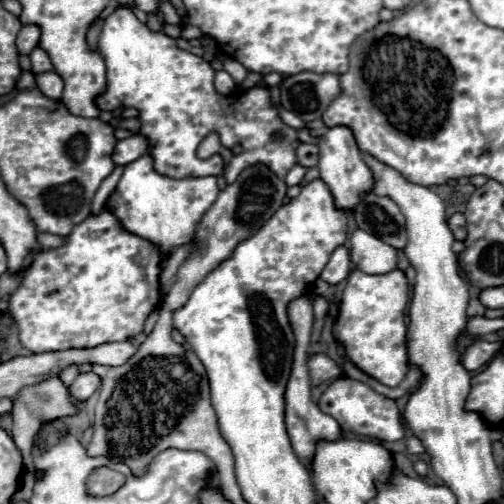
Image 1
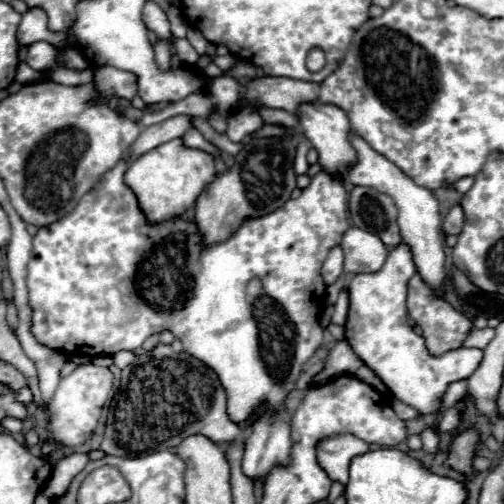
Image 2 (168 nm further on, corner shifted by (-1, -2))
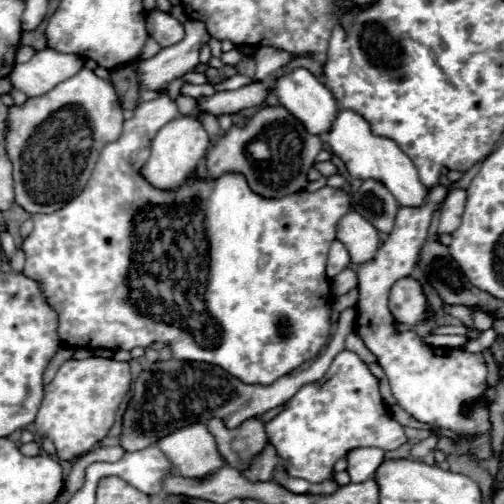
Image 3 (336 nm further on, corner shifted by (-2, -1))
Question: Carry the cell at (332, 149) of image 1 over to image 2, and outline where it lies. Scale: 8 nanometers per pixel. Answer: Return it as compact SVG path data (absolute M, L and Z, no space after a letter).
M301 103L297 109L297 117L299 123L303 127L305 137L313 143L313 147L319 153L319 163L321 167L331 173L333 177L341 175L343 169L347 169L347 165L355 163L355 151L349 143L349 133L351 133L351 125L347 115L343 113L343 109L331 105L331 103Z

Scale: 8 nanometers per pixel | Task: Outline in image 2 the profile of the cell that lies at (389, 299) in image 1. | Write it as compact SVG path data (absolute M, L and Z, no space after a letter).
M399 243L389 251L379 271L355 275L349 285L351 305L345 323L345 339L399 401L417 409L421 415L427 415L441 409L443 395L451 383L473 375L483 359L483 351L459 347L441 357L429 355L423 337L413 331L407 319L407 281L415 275L415 271L411 249L407 243Z

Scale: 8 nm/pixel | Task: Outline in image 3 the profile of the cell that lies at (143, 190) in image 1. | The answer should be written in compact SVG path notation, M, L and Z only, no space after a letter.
M178 116L172 122L168 122L152 140L150 158L142 166L140 174L150 186L158 190L178 190L182 184L186 184L192 178L192 174L198 168L198 162L208 154L208 148L210 140L202 124L192 116Z

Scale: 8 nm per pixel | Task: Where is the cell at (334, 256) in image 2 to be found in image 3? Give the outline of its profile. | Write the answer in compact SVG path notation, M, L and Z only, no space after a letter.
M334 240L332 246L330 246L330 252L328 252L326 276L328 276L328 278L334 278L334 276L340 274L344 268L348 268L348 264L350 264L350 254L348 254L348 250L344 248L342 242Z

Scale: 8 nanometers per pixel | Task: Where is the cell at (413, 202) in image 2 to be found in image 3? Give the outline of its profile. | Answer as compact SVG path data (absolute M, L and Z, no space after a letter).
M340 108L334 128L326 136L326 142L332 150L332 154L336 154L346 164L352 178L358 178L358 180L372 178L372 180L382 182L394 194L394 198L398 200L400 206L418 208L424 204L428 188L422 186L422 182L418 178L418 170L412 164L412 160L396 146L396 142L392 142L388 138L374 136L370 132L368 122L364 122L364 118L360 118L358 114L352 114L350 110Z

